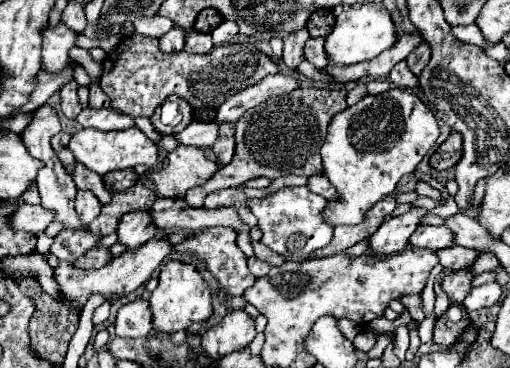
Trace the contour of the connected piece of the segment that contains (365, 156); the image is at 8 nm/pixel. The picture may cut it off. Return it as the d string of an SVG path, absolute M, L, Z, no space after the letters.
M398 87L382 95L366 95L356 105L334 115L320 155L324 175L336 189L338 199L328 201L322 219L332 227L362 223L366 213L388 197L404 175L416 169L438 135L434 113L414 93Z

